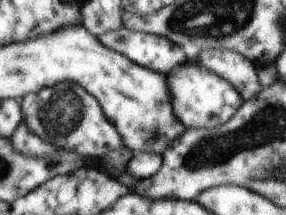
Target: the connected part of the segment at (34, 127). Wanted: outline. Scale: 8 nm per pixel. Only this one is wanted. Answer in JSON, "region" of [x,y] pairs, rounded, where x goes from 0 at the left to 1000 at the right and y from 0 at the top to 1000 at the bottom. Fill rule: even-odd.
{"region":[[[224,381],[150,409],[140,428],[98,437],[70,484],[98,595],[206,698],[259,693],[301,730],[350,744],[430,670],[406,577],[378,558],[346,465],[273,386]]]}

